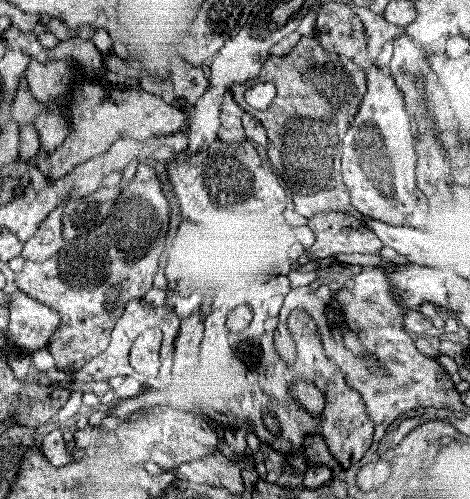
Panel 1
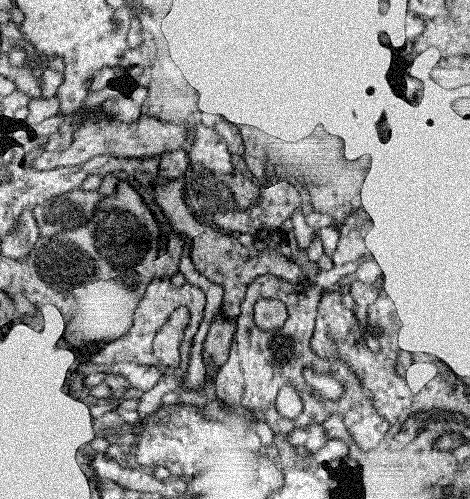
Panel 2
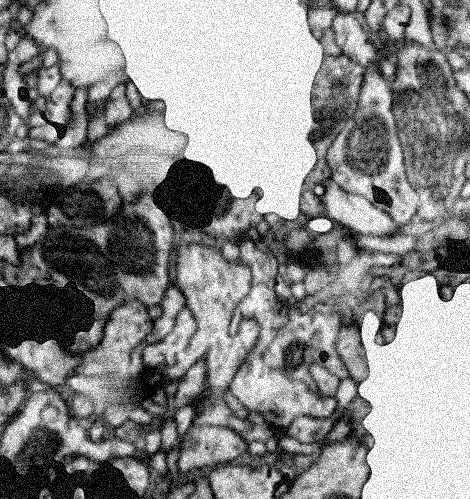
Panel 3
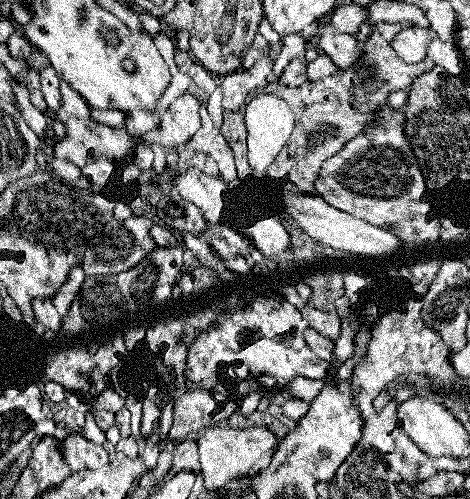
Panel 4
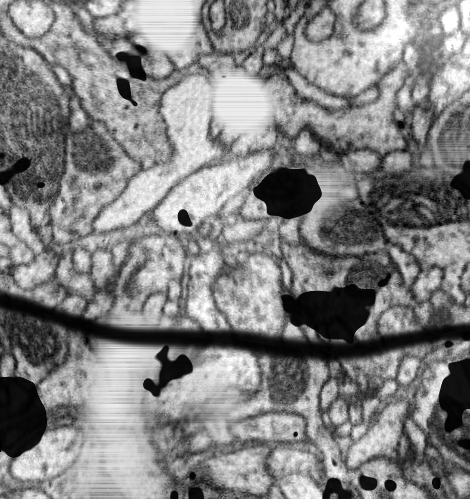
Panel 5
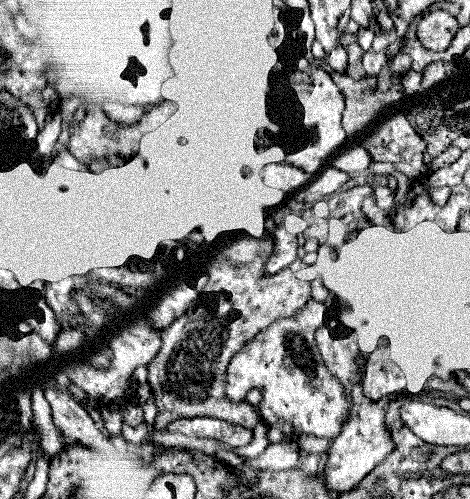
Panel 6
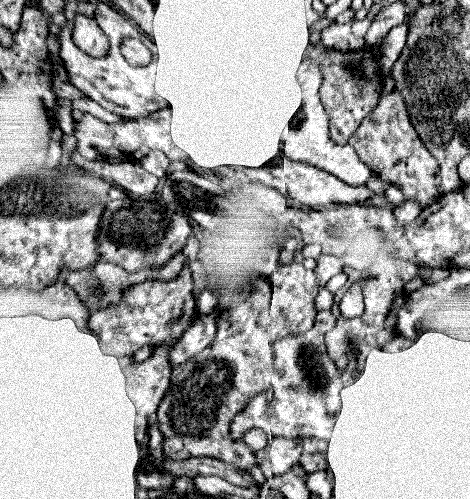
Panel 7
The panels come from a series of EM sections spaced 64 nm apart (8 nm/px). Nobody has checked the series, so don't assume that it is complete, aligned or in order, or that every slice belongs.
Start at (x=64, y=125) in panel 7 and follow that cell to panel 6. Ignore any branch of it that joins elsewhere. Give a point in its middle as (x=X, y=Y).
(x=48, y=138)

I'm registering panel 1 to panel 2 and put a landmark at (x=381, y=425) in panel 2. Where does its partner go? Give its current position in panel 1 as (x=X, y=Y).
(x=366, y=431)

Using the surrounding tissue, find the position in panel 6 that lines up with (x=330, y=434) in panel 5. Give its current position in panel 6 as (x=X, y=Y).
(x=140, y=435)

